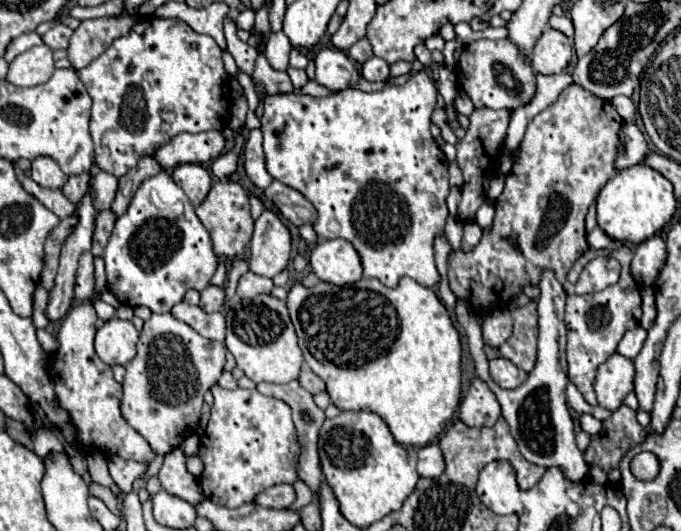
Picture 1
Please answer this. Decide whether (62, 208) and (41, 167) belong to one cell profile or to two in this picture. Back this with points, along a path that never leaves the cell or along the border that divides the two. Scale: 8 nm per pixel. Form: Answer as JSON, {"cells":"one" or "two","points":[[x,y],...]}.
{"cells":"two","points":[[31,177],[34,182],[37,182],[40,186],[43,186],[44,188],[49,188],[52,190],[62,189]]}

